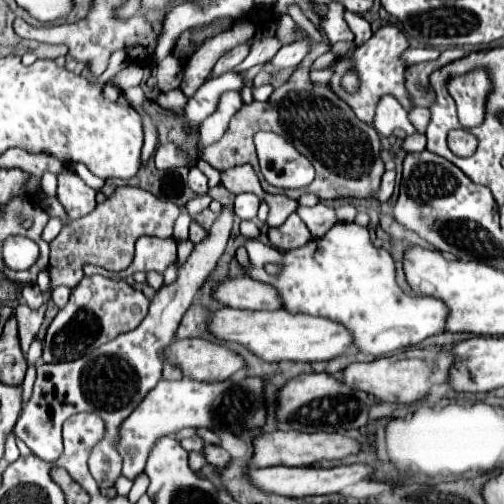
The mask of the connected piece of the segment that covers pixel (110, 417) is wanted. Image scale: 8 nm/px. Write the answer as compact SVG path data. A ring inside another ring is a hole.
M232 205L222 207L220 215L216 217L214 225L208 231L208 237L200 241L200 245L196 245L194 251L188 255L188 259L180 265L176 281L158 289L158 293L150 301L148 315L136 329L100 345L98 349L94 349L92 353L76 361L68 361L60 365L40 363L36 367L38 375L36 375L32 399L26 403L18 423L14 425L14 435L18 435L30 447L34 455L38 455L44 461L56 461L62 453L62 437L60 437L62 423L74 413L82 413L82 411L96 413L102 417L106 431L100 443L92 447L88 467L100 487L114 485L114 481L120 477L120 471L122 471L122 457L114 449L120 423L124 421L124 417L132 413L132 409L136 409L140 399L146 397L146 393L154 389L156 383L160 381L162 367L164 367L160 349L164 349L168 341L174 339L174 333L180 325L184 311L192 305L200 285L216 267L230 239L232 223L234 223Z

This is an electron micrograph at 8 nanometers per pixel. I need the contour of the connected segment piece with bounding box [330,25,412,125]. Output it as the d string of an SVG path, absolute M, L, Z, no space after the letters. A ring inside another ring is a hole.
M384 25L384 27L380 27L380 29L374 33L374 37L372 37L368 43L356 47L352 63L348 63L348 61L336 61L336 63L334 63L336 73L334 73L332 81L330 81L330 85L332 85L334 93L340 95L340 97L354 109L354 113L358 115L358 119L362 119L364 123L368 123L368 125L372 123L372 119L374 119L374 107L378 105L378 99L380 99L382 95L386 95L386 93L392 93L406 109L412 109L410 97L408 97L408 93L406 93L406 89L404 89L404 69L406 69L406 63L400 61L400 53L402 53L404 49L408 49L408 41L406 41L404 33L402 33L398 27L394 27L394 25ZM350 67L354 67L354 69L358 71L360 81L362 81L362 83L360 83L360 91L354 93L354 95L348 95L348 93L340 87L340 79L342 79L342 75L344 75L344 71L350 69Z

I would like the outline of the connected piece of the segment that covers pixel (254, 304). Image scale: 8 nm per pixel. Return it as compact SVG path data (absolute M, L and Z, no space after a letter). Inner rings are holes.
M228 277L212 291L212 299L236 309L280 309L282 301L274 287L254 281L250 277Z

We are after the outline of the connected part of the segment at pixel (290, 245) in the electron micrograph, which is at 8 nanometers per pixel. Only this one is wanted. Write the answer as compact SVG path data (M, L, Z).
M292 213L284 225L268 229L268 239L276 249L286 251L286 249L296 249L306 245L312 239L312 235L304 225L304 221L296 213Z

